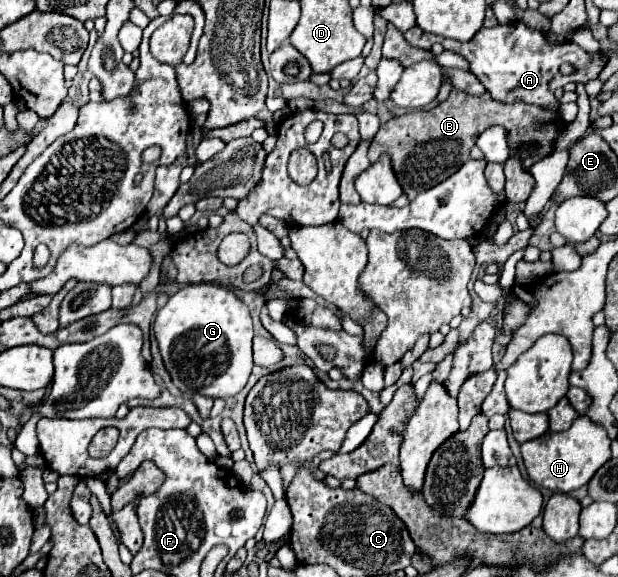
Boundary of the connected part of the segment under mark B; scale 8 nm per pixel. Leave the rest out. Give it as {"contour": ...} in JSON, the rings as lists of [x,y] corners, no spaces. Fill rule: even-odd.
{"contour":[[[452,89],[448,99],[436,105],[434,109],[410,111],[406,115],[394,117],[388,123],[384,123],[370,143],[368,159],[372,163],[382,153],[390,153],[392,167],[396,171],[396,177],[404,193],[410,199],[414,199],[418,193],[446,181],[446,177],[458,171],[470,159],[470,149],[474,147],[478,135],[492,125],[502,125],[512,133],[514,155],[524,153],[530,147],[530,143],[538,145],[534,149],[534,155],[524,159],[526,169],[530,169],[530,165],[536,163],[540,157],[546,157],[552,151],[554,141],[562,133],[562,119],[558,113],[552,113],[548,109],[538,109],[536,105],[526,105],[526,103],[506,105],[494,101],[490,93],[484,93],[480,97],[470,97],[468,93]]]}

